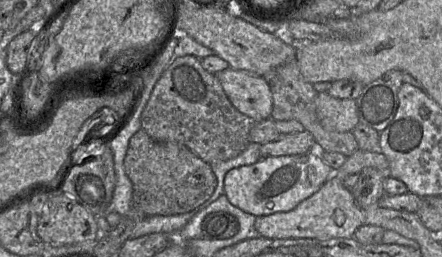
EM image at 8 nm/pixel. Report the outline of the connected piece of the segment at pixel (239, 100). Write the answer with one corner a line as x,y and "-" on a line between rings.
228,68
214,74
233,107
256,122
270,118
272,94
265,79
255,73

